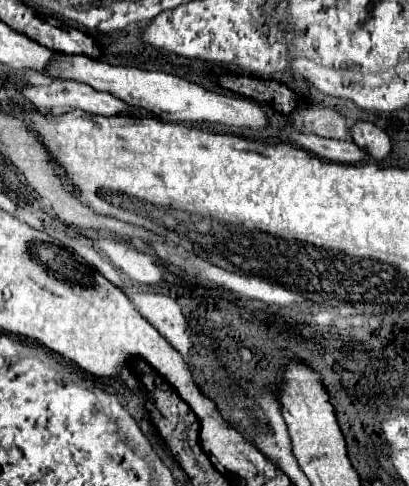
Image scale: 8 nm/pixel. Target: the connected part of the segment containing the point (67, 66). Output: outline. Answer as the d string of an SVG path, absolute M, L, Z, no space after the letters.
M63 55L61 73L51 79L75 79L91 85L97 91L113 93L121 97L127 105L137 105L137 109L145 109L145 113L155 115L161 121L169 123L193 123L193 121L215 121L227 123L235 127L251 127L263 129L267 125L267 115L259 109L259 105L245 97L225 97L215 91L207 91L191 81L185 81L177 75L169 75L163 71L143 71L137 67L115 67L101 59L91 59L85 55Z

